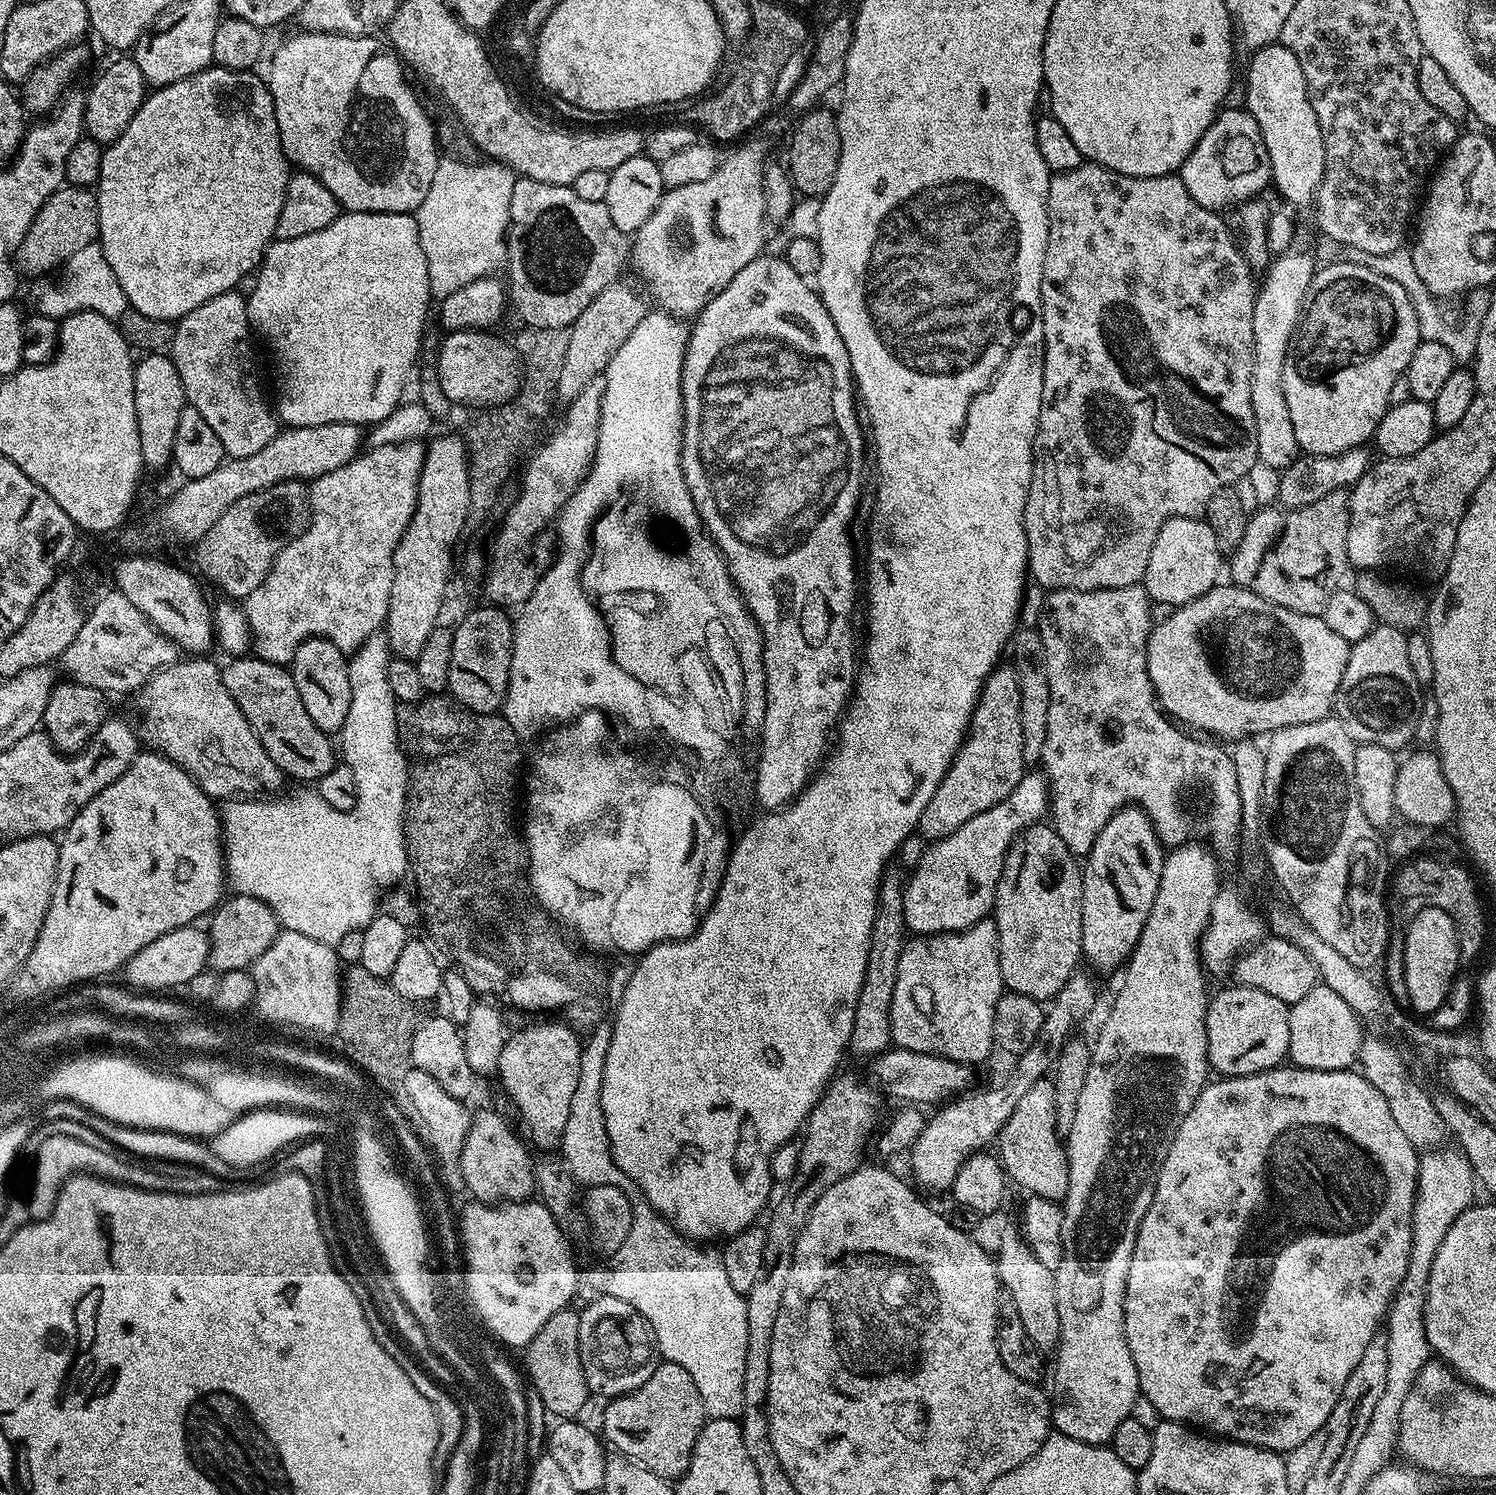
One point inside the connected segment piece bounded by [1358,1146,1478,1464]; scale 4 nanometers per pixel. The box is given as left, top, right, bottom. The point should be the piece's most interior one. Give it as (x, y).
(1446, 1186)

